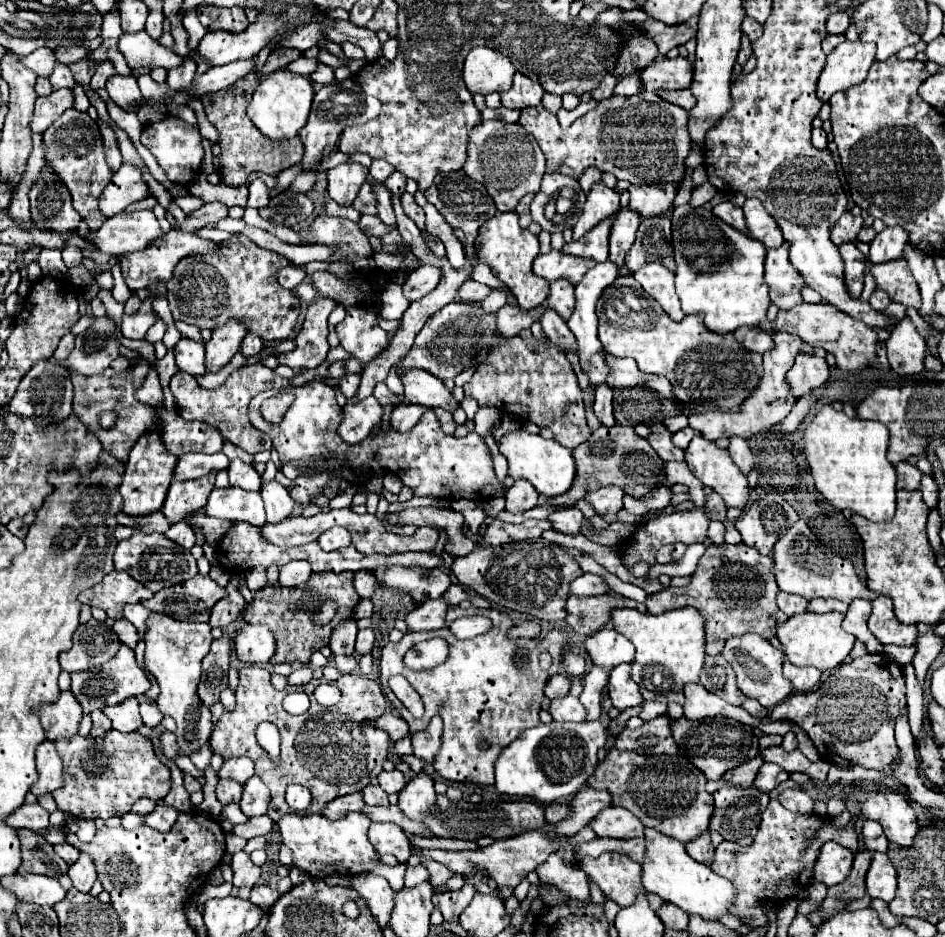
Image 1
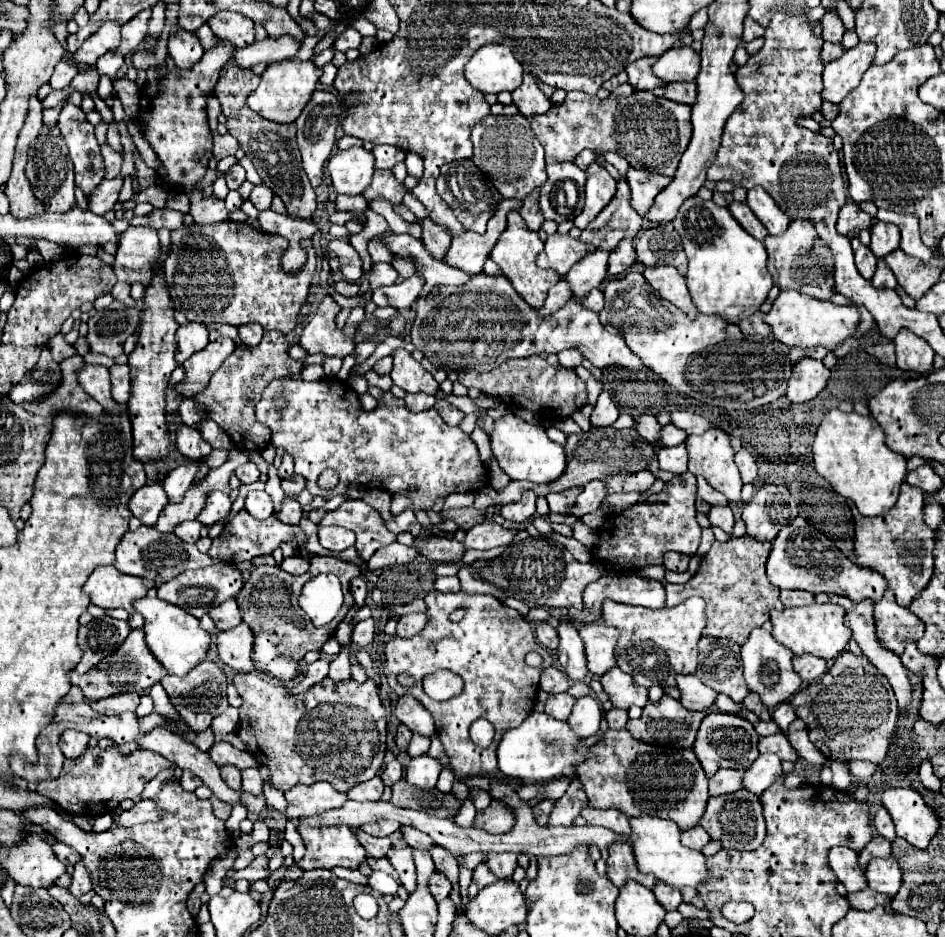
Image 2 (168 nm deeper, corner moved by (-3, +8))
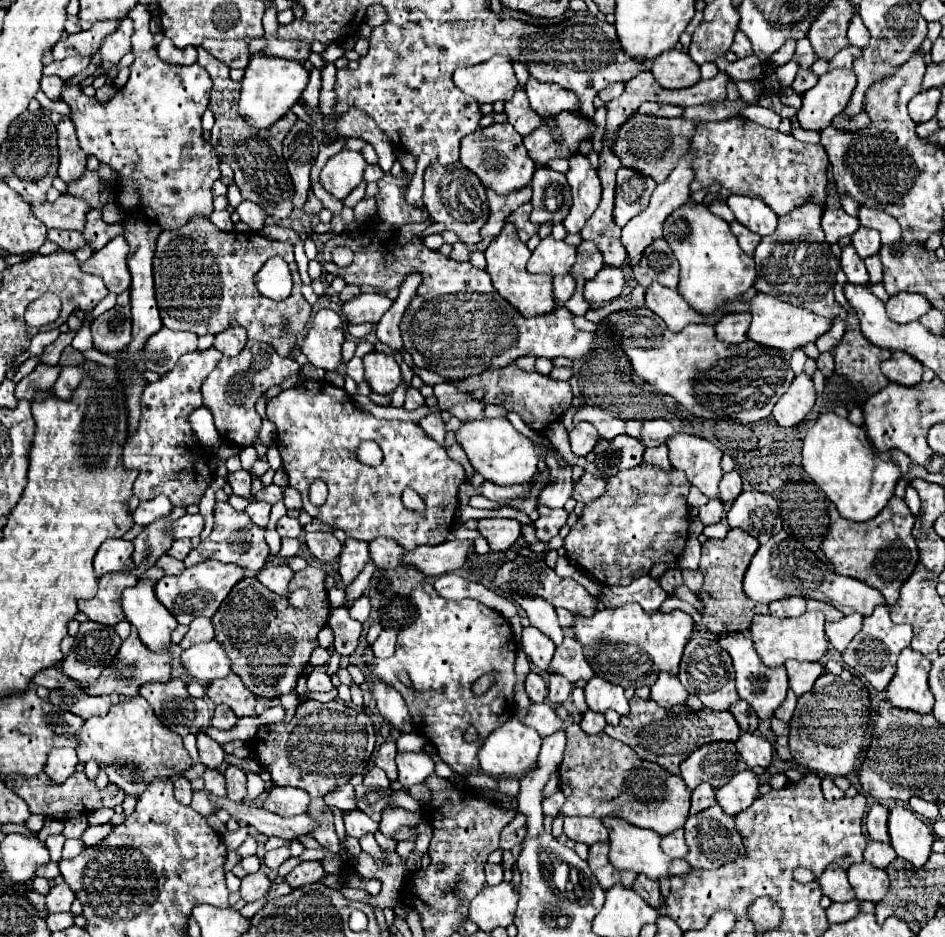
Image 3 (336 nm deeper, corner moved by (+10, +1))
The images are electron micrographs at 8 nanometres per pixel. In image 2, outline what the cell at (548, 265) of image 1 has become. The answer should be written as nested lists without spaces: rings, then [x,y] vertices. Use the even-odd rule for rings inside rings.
[[[552,234],[544,242],[544,250],[538,254],[540,268],[552,268],[558,274],[566,274],[580,258],[590,252],[590,246],[580,238],[570,238],[568,234]]]

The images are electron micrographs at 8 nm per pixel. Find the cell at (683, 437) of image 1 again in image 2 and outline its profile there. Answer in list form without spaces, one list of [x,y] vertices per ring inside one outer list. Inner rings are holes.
[[[668,424],[668,426],[662,426],[660,438],[656,440],[656,446],[660,446],[660,448],[664,448],[664,446],[678,446],[684,440],[686,440],[684,430],[676,430],[672,424]]]

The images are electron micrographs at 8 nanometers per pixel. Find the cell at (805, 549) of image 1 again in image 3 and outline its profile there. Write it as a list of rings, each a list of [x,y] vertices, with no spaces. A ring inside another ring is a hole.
[[[785,531],[771,535],[769,541],[759,547],[759,551],[751,559],[751,565],[745,573],[743,589],[749,599],[759,603],[771,603],[775,599],[799,595],[805,599],[817,599],[817,601],[829,603],[845,615],[851,615],[851,613],[871,615],[875,605],[885,603],[883,595],[877,589],[869,587],[867,583],[859,579],[835,575],[827,563],[823,563],[811,549],[807,549],[799,539],[793,539]]]

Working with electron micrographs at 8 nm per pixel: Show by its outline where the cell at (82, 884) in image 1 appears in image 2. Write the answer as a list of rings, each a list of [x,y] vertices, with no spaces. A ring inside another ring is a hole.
[[[76,864],[76,866],[74,866],[72,882],[70,882],[68,890],[70,890],[70,894],[72,894],[74,898],[80,898],[82,894],[86,894],[86,892],[90,892],[90,890],[92,890],[90,874],[88,874],[88,870],[86,870],[82,864]]]

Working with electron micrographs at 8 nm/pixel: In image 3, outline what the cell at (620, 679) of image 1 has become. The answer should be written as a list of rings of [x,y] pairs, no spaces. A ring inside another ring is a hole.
[[[593,677],[585,685],[585,701],[589,709],[597,713],[605,713],[607,709],[615,709],[619,715],[629,713],[629,699],[625,697],[625,689],[621,685],[603,681],[601,677]]]

